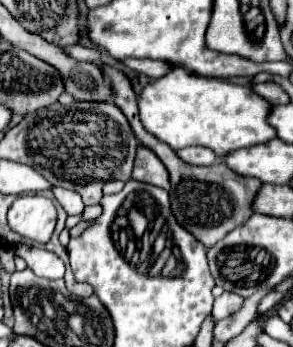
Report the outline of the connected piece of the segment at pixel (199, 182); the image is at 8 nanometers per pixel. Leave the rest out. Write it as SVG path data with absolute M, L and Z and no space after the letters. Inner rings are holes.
M102 67L102 69L104 69L104 73L108 73L108 81L112 81L114 103L126 115L136 139L142 145L146 145L148 149L152 149L170 173L170 183L172 183L170 203L172 203L172 213L174 213L176 221L186 231L190 231L204 247L212 247L216 241L226 237L228 231L242 225L252 215L252 197L256 195L256 189L262 183L256 179L250 179L250 177L238 177L220 161L214 163L212 167L192 167L192 165L186 165L184 161L180 161L180 157L168 145L164 145L162 141L156 141L156 137L152 137L150 133L144 133L144 129L140 125L140 117L138 117L136 93L132 91L128 77L112 67Z

